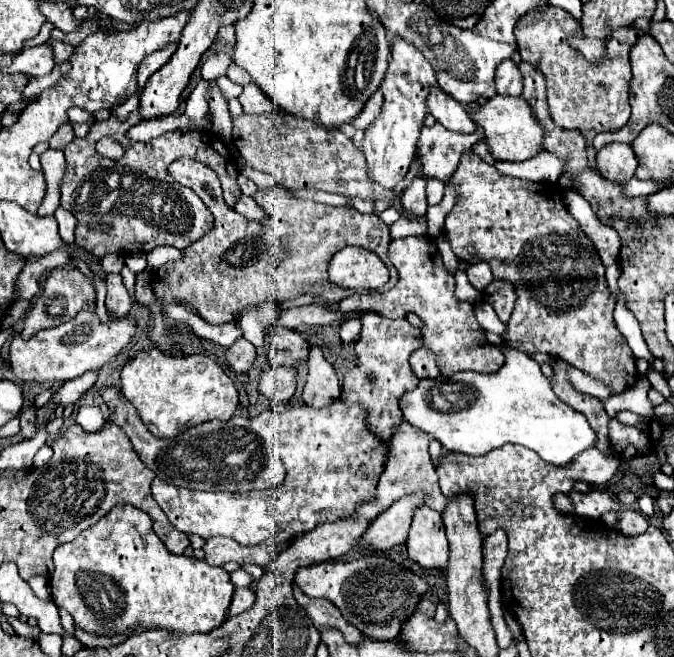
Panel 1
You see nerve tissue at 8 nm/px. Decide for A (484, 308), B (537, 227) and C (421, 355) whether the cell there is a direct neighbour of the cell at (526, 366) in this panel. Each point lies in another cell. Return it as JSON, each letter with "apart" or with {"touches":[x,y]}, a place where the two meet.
{"A":{"touches":[493,332]},"B":{"touches":[512,348]},"C":{"touches":[430,378]}}

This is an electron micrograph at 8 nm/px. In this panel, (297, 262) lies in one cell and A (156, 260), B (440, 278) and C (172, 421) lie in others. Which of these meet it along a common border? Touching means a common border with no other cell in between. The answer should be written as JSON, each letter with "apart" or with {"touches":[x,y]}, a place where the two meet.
{"A":{"touches":[167,262]},"B":{"touches":[345,297]},"C":{"touches":[163,352]}}

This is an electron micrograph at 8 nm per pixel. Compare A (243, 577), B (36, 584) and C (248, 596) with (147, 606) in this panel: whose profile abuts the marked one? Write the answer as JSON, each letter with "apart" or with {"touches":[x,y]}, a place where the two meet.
{"A":{"touches":[231,581]},"B":{"touches":[49,587]},"C":{"touches":[229,602]}}

